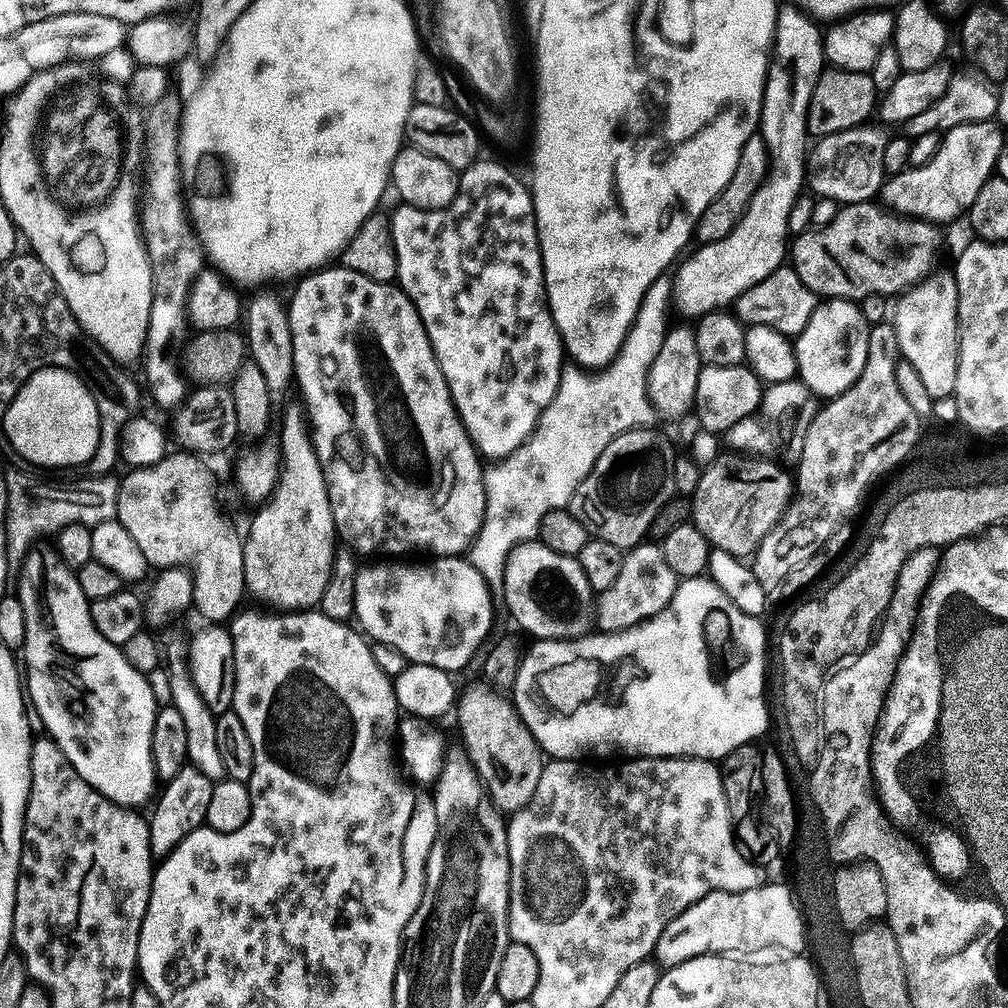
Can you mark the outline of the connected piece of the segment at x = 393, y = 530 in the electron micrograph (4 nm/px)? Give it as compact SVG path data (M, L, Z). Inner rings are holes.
M324 266L313 270L299 281L300 285L292 292L292 301L287 301L290 334L294 346L294 378L300 382L304 394L306 420L310 425L312 444L324 471L324 481L328 487L328 497L332 507L332 522L337 533L344 532L343 539L351 544L357 553L389 552L389 557L400 558L403 552L432 552L437 557L455 556L463 553L476 539L484 521L486 494L484 493L484 473L481 457L472 439L464 433L460 417L450 398L446 378L436 361L434 350L428 341L426 330L420 321L418 310L410 298L395 283L374 282L362 274L343 266Z

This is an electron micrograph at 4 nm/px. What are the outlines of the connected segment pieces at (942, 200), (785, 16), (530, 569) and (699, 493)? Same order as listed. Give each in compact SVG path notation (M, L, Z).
M990 119L948 129L943 133L934 158L917 168L909 167L896 176L888 176L878 193L879 199L903 216L930 220L937 226L944 226L959 212L960 215L967 213L974 198L978 198L978 190L982 190L984 183L994 175L1000 151L1006 147L996 123L995 119Z
M780 10L776 13L776 34L772 37L768 77L764 79L764 101L760 107L758 132L768 143L770 153L768 177L764 180L762 187L756 191L754 198L750 200L750 206L746 210L746 214L742 214L738 226L734 226L734 230L730 230L730 234L726 234L726 238L722 238L718 242L700 244L693 256L685 255L679 261L680 269L678 269L678 264L672 282L672 299L675 311L677 308L684 316L699 318L707 312L727 309L750 286L762 282L762 278L766 278L775 268L781 267L785 263L786 240L784 244L784 236L789 235L790 210L806 184L806 149L810 144L808 135L810 94L814 94L814 86L818 82L820 73L826 68L824 32L821 25L804 10L793 11Z
M539 539L527 540L513 548L504 567L502 595L517 626L536 640L570 640L578 636L591 636L597 627L596 596L590 582L586 582L586 574L582 574L579 559L550 550L550 546L540 543Z
M721 454L701 471L696 491L690 497L691 523L702 530L712 548L721 548L741 558L751 557L770 534L770 530L774 530L785 519L794 499L794 476L789 469L787 472L779 468L776 462L772 458L757 458L747 454Z

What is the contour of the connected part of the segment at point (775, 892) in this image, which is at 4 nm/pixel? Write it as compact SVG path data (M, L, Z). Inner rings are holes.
M765 882L759 888L742 890L741 892L708 892L698 902L694 902L678 918L674 918L664 926L656 943L655 959L661 965L681 964L695 956L711 956L713 954L752 954L760 952L769 944L772 948L781 948L784 954L800 954L806 948L806 925L797 897L784 884Z

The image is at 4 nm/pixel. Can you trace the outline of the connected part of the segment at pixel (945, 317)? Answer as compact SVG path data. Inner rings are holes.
M933 274L915 288L903 293L896 302L894 327L901 357L908 360L914 370L918 370L918 375L933 400L953 395L960 353L958 286L955 275Z

